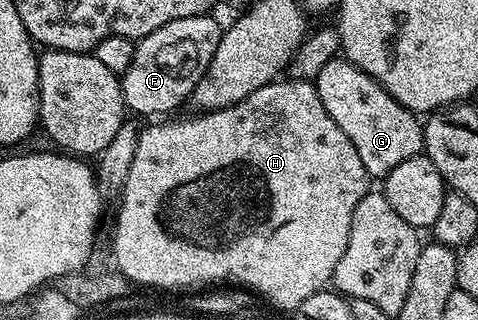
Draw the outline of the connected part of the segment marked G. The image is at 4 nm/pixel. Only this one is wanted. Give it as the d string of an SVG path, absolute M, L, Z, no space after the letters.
M334 59L326 63L313 84L333 123L337 123L337 127L349 135L349 143L357 147L357 155L361 155L361 163L365 163L368 178L385 179L393 167L424 152L420 118L401 107L401 103L397 103L397 99L393 99L393 95L389 95L381 83L374 81L350 61Z

